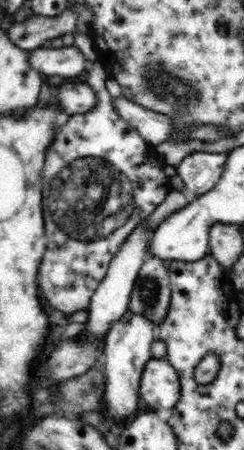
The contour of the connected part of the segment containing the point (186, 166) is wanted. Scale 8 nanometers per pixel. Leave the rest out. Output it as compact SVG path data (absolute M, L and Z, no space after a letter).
M194 152L177 164L177 175L186 183L185 194L193 199L208 192L222 176L228 153Z

